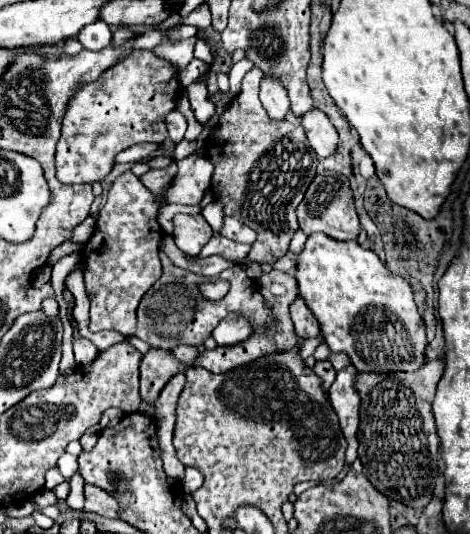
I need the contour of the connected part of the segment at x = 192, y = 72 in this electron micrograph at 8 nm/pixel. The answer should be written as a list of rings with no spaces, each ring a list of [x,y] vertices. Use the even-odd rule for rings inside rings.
[[[193,59],[185,69],[178,71],[181,86],[186,88],[197,80],[200,75],[208,71],[211,71],[211,67],[208,64],[199,59]]]

